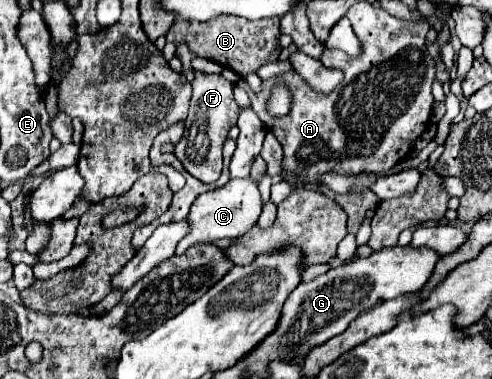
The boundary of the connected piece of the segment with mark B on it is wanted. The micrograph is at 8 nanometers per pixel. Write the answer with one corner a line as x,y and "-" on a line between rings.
216,16
206,22
194,22
194,20
180,20
176,18
166,34
166,46
164,56
170,60
174,56
174,50
180,42
186,42
188,48
202,58
214,60
230,70
234,70
240,76
254,74
260,66
268,62
276,62
282,48
280,48
280,18
262,18
262,20
246,20
240,16

